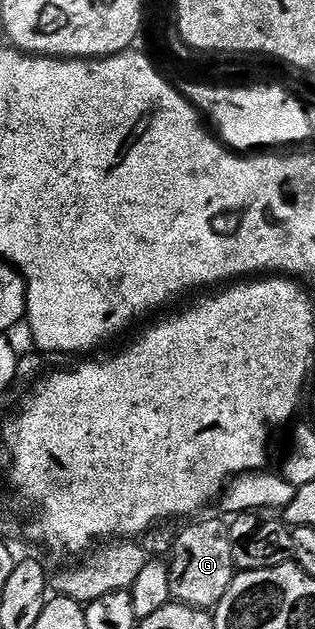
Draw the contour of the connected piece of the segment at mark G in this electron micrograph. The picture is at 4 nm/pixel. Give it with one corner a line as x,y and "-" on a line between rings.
193,520
176,537
168,561
172,601
205,611
215,610
238,572
234,547
230,543
229,522

